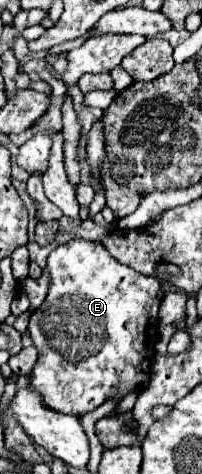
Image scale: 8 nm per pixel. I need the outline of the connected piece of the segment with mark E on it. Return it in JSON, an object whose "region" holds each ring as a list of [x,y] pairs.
{"region":[[[71,240],[57,246],[49,254],[47,268],[51,278],[49,294],[29,320],[29,334],[39,350],[39,360],[29,376],[31,386],[43,396],[43,402],[59,412],[79,416],[79,412],[95,410],[109,396],[125,396],[131,390],[145,388],[149,382],[151,360],[155,356],[153,346],[159,328],[157,310],[165,294],[159,280],[119,264],[109,256],[103,244],[87,240]]]}

